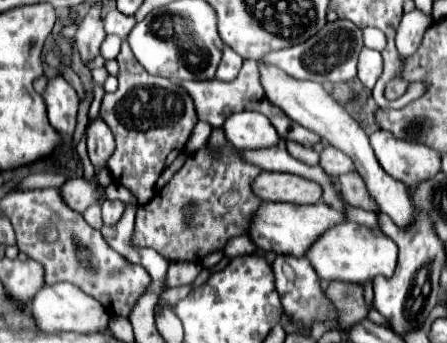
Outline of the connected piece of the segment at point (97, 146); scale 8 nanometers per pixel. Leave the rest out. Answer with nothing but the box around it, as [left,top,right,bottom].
[87,115,113,169]

